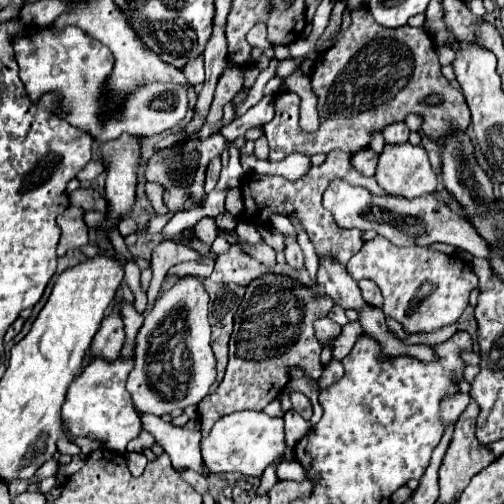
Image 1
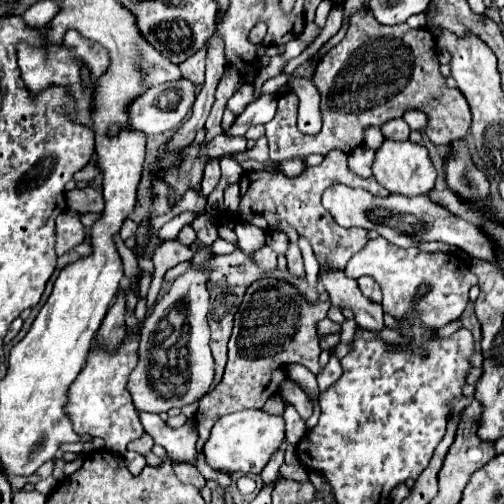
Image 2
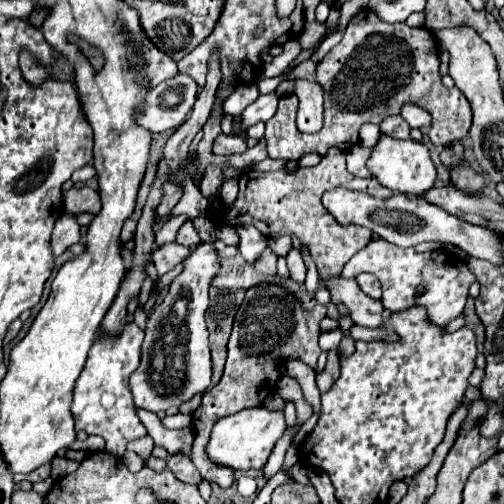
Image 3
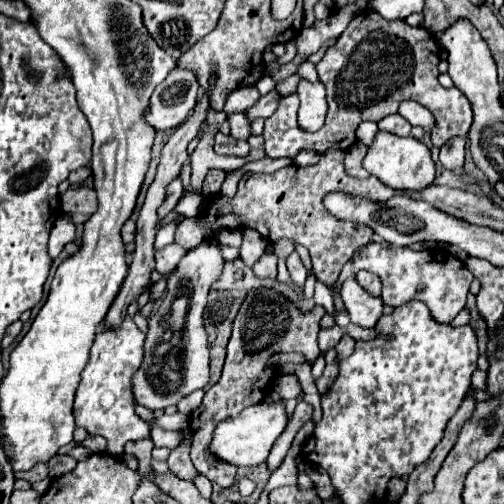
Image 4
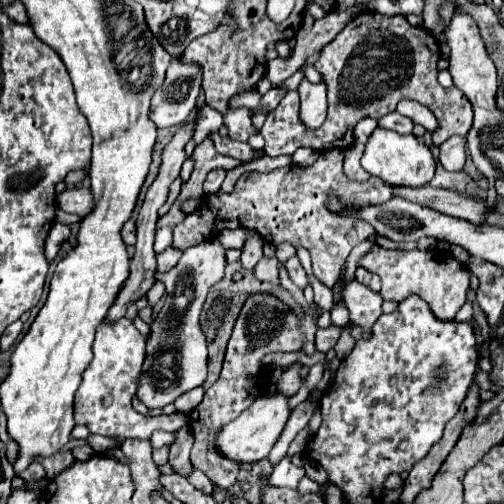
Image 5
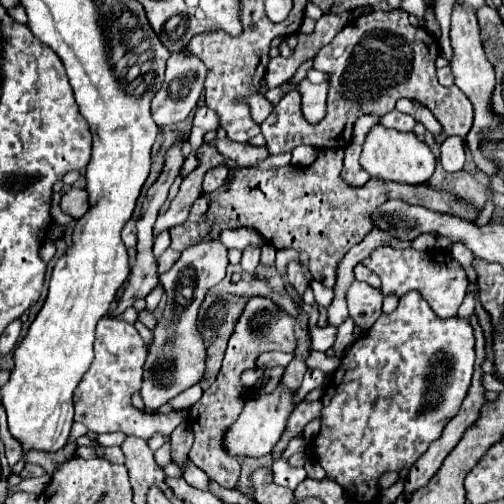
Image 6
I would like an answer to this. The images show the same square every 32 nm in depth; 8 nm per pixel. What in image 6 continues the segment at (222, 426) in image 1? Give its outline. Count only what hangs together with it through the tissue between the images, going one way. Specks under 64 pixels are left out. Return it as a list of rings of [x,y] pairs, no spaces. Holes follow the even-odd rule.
[[[278,386],[272,394],[266,394],[266,392],[256,394],[254,400],[250,400],[244,406],[238,420],[226,428],[224,438],[222,438],[224,450],[234,458],[260,458],[260,456],[270,454],[274,444],[280,440],[280,436],[286,428],[286,420],[288,420],[290,412],[294,410],[292,398],[294,398],[294,394],[288,392],[284,386]]]

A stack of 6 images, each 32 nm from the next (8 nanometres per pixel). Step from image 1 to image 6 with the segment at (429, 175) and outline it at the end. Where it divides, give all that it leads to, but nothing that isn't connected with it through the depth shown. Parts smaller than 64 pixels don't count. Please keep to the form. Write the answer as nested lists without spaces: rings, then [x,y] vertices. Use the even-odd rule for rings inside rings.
[[[376,124],[370,130],[370,134],[366,136],[360,164],[370,176],[380,178],[384,182],[400,182],[400,184],[420,186],[432,178],[436,158],[430,152],[430,148],[416,138],[414,132],[396,132],[396,130],[388,130],[388,128],[382,128],[380,124]]]

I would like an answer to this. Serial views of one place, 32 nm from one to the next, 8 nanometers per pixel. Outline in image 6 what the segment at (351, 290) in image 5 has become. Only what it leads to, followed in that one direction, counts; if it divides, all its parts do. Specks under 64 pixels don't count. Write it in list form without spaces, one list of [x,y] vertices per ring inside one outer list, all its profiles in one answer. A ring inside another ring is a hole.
[[[352,282],[346,292],[350,318],[362,330],[372,328],[372,324],[380,318],[382,300],[384,300],[384,296],[376,288],[372,288],[364,282]]]

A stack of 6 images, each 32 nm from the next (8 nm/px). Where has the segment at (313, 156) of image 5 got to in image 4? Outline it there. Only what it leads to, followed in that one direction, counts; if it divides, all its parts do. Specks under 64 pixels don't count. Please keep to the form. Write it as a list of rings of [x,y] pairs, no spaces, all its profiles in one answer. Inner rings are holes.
[[[301,150],[296,155],[296,158],[293,159],[293,164],[300,167],[315,165],[319,161],[320,156],[317,152]]]

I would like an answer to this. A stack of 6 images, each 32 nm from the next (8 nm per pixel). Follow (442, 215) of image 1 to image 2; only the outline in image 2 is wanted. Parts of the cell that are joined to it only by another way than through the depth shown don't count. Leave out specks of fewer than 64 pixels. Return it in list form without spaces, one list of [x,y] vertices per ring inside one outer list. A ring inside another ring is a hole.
[[[332,184],[322,196],[322,204],[340,226],[376,230],[382,238],[386,238],[388,242],[400,248],[410,248],[422,242],[438,240],[438,242],[456,246],[474,258],[496,262],[492,240],[484,236],[484,232],[476,224],[468,224],[466,220],[460,220],[458,216],[448,212],[442,204],[436,204],[434,200],[430,200],[430,196],[406,198],[400,194],[392,194],[392,196],[380,198],[380,196],[372,196],[368,190],[362,190],[362,188],[350,188],[346,184]]]

